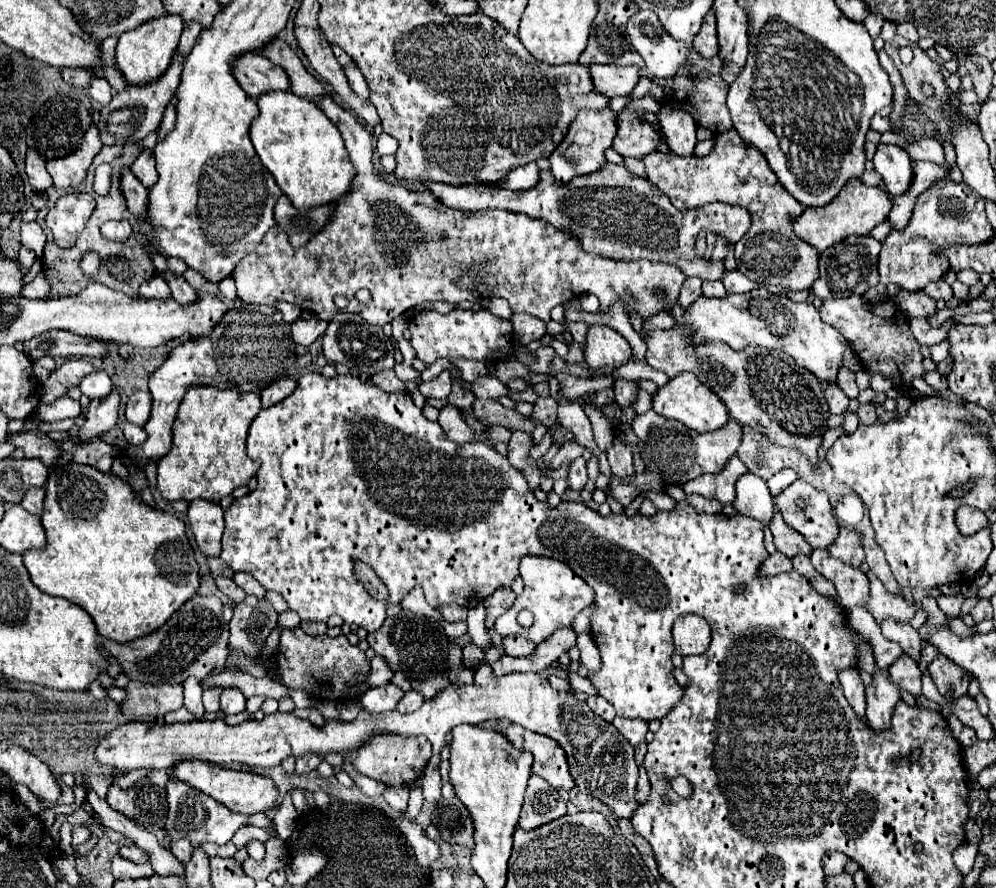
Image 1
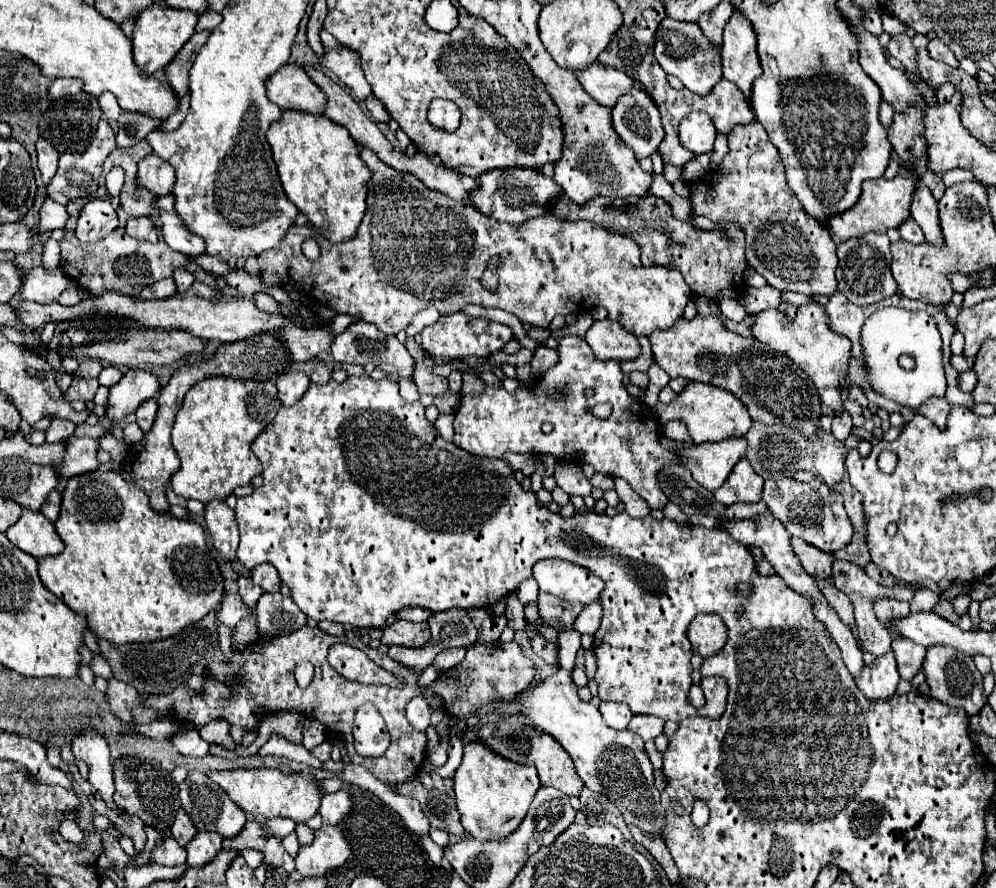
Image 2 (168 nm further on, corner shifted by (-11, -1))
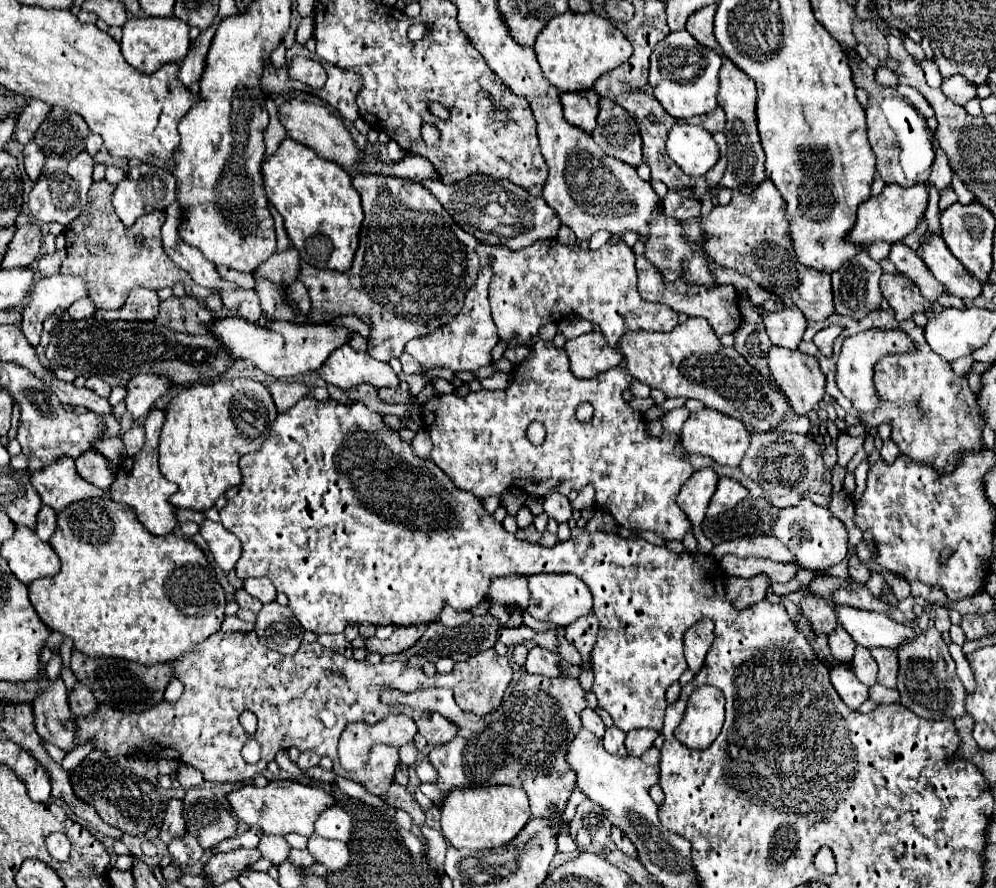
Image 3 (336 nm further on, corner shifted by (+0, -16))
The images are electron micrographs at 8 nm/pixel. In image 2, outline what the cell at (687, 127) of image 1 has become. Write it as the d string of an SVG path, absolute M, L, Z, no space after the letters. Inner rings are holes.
M701 111L689 113L679 125L681 145L687 147L695 155L711 153L713 143L715 143L715 135L717 135L717 129L715 129L711 117Z

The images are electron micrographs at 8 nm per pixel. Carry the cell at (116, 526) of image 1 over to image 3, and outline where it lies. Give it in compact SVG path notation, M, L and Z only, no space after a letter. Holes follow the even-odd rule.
M110 496L90 498L90 500L82 500L82 502L70 504L70 508L64 508L58 514L58 528L56 528L54 536L50 538L50 546L58 554L58 558L62 562L62 568L60 568L58 574L54 574L50 578L38 578L38 580L30 582L28 584L28 596L30 596L30 602L36 608L38 616L42 618L42 622L50 630L56 630L62 636L72 638L74 640L74 648L80 650L80 652L84 652L86 656L114 656L114 658L126 658L126 660L134 660L134 662L152 666L152 664L158 664L158 662L180 658L184 652L190 652L202 640L206 640L210 634L214 634L214 632L220 630L220 624L224 620L226 598L224 598L222 586L216 580L216 574L212 574L212 566L208 564L204 552L190 538L174 536L174 534L166 534L166 536L154 536L154 534L150 534L138 522L138 518L134 516L134 510L128 504L114 502Z

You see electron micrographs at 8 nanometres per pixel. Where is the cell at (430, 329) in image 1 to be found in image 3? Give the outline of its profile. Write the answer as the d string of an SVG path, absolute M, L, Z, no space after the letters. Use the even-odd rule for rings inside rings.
M488 266L478 272L478 278L474 282L474 288L466 294L460 314L450 322L438 328L436 332L430 332L426 336L418 336L406 344L406 352L412 354L422 368L450 368L454 372L458 370L478 370L480 366L486 366L492 362L492 348L500 342L498 332L492 322L490 302L488 302L488 286L492 280L492 270Z

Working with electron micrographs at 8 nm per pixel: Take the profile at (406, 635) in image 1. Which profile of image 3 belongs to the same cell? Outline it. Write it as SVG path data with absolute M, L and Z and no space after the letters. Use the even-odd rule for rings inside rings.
M426 624L396 628L394 634L390 638L386 638L386 640L380 640L380 638L366 640L366 650L368 652L378 652L380 656L404 652L404 650L412 648L412 644L416 644L416 640L424 634L424 630L426 630Z

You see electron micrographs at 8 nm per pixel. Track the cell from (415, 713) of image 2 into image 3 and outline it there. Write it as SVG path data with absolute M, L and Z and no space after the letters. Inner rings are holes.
M392 714L378 724L354 722L346 724L340 744L338 744L338 758L346 772L358 772L366 768L366 760L370 748L374 744L388 744L402 748L414 740L418 726L410 716Z

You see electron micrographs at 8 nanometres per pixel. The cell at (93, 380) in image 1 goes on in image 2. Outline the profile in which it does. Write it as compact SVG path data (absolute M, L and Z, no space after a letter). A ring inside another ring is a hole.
M105 367L101 373L99 373L99 385L105 385L105 387L113 387L119 379L123 377L123 373L117 369L117 367Z

